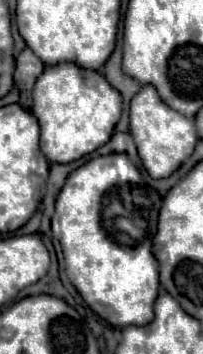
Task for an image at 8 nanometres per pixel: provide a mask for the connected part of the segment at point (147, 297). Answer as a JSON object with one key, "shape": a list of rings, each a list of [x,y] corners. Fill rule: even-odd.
{"shape":[[[111,153],[89,159],[67,177],[63,189],[59,191],[54,217],[59,217],[61,222],[53,224],[51,220],[51,230],[53,235],[61,228],[64,258],[60,263],[58,260],[58,267],[64,287],[70,293],[69,288],[73,286],[77,293],[72,296],[81,296],[85,307],[93,309],[115,328],[124,328],[147,325],[147,321],[151,321],[153,301],[159,291],[159,271],[153,257],[151,237],[135,247],[129,247],[109,239],[101,227],[103,195],[111,187],[119,185],[141,185],[141,173],[127,153]],[[61,267],[64,271],[60,273]]]}

